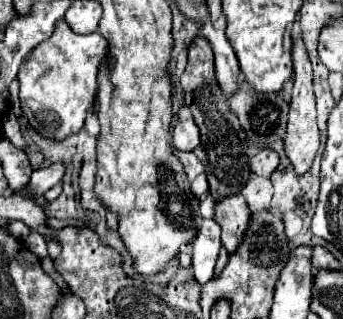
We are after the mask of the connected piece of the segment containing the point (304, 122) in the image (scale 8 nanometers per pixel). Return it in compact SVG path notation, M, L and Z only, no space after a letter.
M295 39L293 43L293 97L289 103L289 117L287 117L287 135L285 135L285 153L291 159L295 173L303 175L309 171L315 153L319 149L319 129L317 129L317 113L315 113L315 95L313 95L313 69L307 57L307 49L303 39Z

